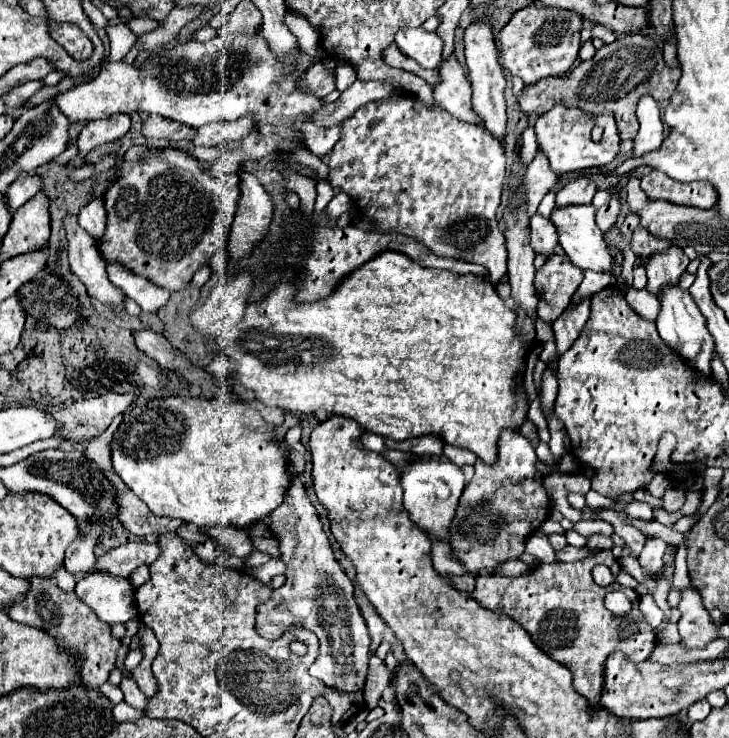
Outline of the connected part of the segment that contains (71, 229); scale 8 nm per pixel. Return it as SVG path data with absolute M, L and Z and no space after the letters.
M76 215L64 217L64 229L68 237L70 269L86 285L88 295L96 297L98 301L106 305L122 303L124 293L110 283L106 269L104 269L106 263L98 251L98 243L84 229L80 229Z

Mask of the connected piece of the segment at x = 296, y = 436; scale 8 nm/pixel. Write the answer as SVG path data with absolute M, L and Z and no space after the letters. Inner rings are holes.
M299 425L293 427L292 429L289 429L286 433L284 441L286 440L286 443L288 444L289 448L291 448L292 450L297 452L306 452L305 447L301 443L301 434L302 430Z

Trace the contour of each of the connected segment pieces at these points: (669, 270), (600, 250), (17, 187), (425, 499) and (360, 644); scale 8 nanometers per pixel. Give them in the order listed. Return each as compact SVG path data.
M672 245L664 253L658 253L646 265L646 273L648 273L646 291L652 293L652 295L656 295L656 297L662 295L662 291L666 287L676 285L680 281L680 277L686 271L688 263L690 263L690 259L676 245Z
M572 205L568 209L554 209L550 219L554 221L554 225L558 227L560 233L560 245L566 251L568 259L582 267L584 271L596 271L596 273L612 273L616 267L616 259L612 257L606 241L604 241L604 233L600 231L600 227L594 221L594 205Z
M20 173L20 177L8 187L8 207L16 211L38 191L42 191L42 177L36 173Z
M444 455L438 457L418 457L402 471L402 487L404 487L404 509L410 513L410 519L420 525L428 533L430 539L450 541L450 525L456 517L458 499L462 495L466 481L462 469L450 463Z
M294 463L288 465L290 487L282 505L268 515L268 529L278 541L280 559L286 563L286 583L272 591L268 603L258 607L256 631L262 637L280 637L286 627L300 625L312 629L320 639L320 655L310 667L310 675L324 685L340 691L362 689L368 673L368 629L354 601L354 581L340 567L332 543L322 529L322 521L310 503L304 483L300 481Z

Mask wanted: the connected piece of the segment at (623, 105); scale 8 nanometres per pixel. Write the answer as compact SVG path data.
M624 35L614 43L604 45L588 61L580 61L570 73L562 77L550 77L538 81L536 85L524 87L520 97L520 107L528 117L540 117L548 113L556 103L564 107L580 107L588 115L612 113L618 125L618 135L622 139L632 139L638 129L636 105L640 97L650 95L652 99L668 101L674 93L676 81L680 79L680 69L668 69L662 59L662 49L646 35Z

